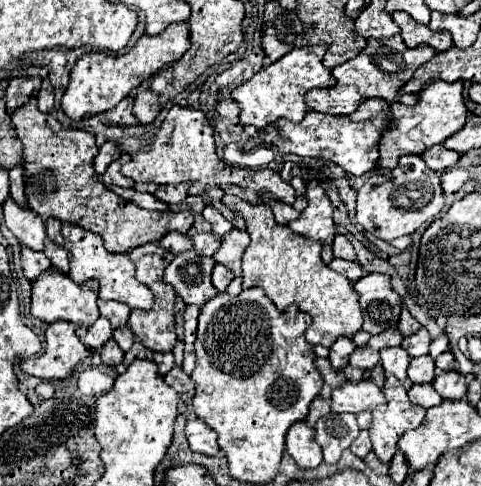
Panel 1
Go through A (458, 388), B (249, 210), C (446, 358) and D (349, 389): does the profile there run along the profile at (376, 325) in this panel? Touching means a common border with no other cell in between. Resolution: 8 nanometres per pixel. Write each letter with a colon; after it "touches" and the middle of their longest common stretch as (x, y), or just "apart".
A: apart
B: touches (359, 305)
C: apart
D: apart

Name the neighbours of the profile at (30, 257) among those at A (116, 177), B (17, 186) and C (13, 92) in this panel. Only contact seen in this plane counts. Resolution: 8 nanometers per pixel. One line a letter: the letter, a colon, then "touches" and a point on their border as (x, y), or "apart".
A: apart
B: apart
C: apart

